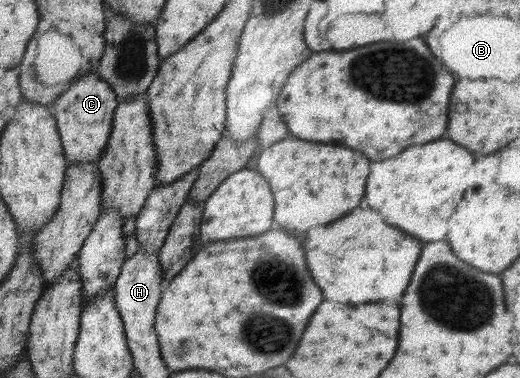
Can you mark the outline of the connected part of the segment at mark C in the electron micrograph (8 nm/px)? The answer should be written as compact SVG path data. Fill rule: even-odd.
M95 71L80 77L53 103L58 130L69 164L99 162L110 143L114 115L118 108L115 90Z

